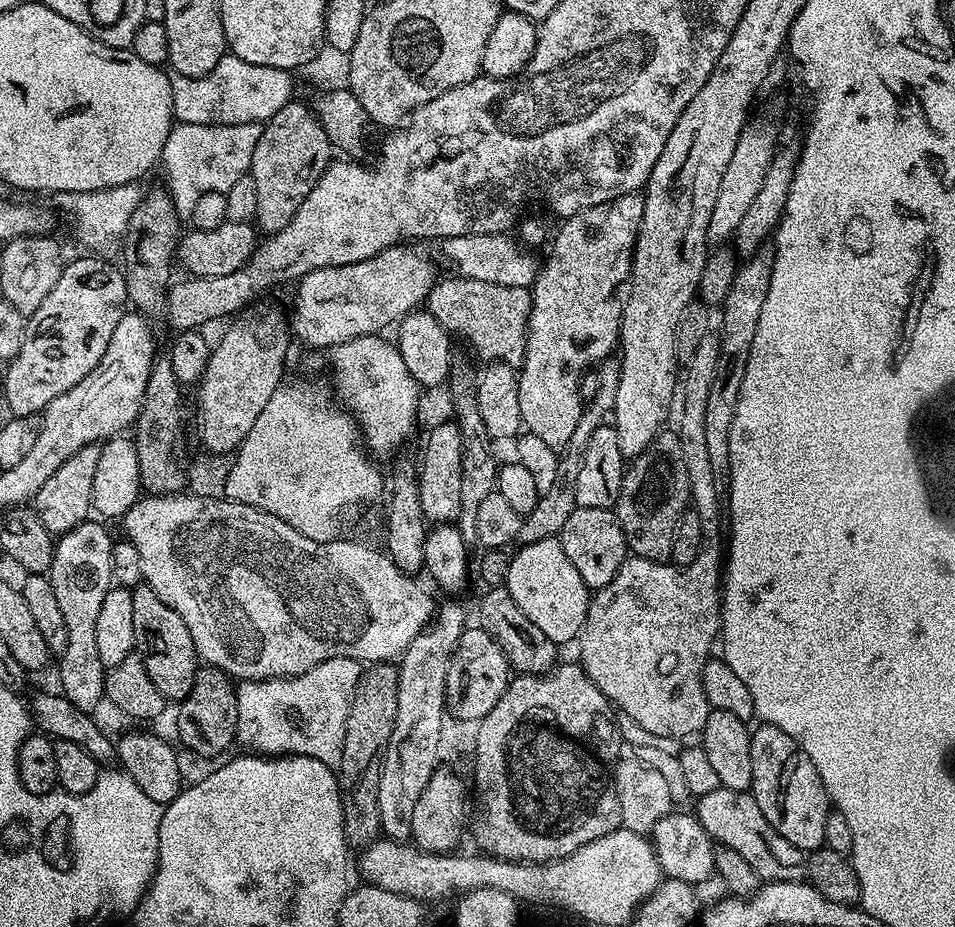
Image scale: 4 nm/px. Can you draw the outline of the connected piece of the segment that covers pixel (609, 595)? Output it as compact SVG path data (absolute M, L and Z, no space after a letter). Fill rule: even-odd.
M710 334L706 338L702 338L701 344L698 345L698 354L694 354L694 358L683 369L682 372L682 400L684 396L684 405L680 408L680 428L678 427L678 435L682 442L682 462L686 462L686 474L690 482L691 490L689 499L692 510L698 514L699 522L702 525L702 540L700 552L696 556L696 568L687 568L677 566L671 562L661 562L659 560L642 560L639 558L629 558L625 560L622 567L618 570L618 574L614 574L614 578L605 588L595 589L594 595L588 601L588 617L584 623L584 631L578 637L578 645L580 644L579 663L582 665L585 674L594 682L594 686L598 686L598 690L602 690L602 694L606 694L608 703L615 706L621 713L632 719L631 723L635 727L644 730L650 730L650 734L658 734L662 738L674 738L683 741L684 736L692 736L703 733L706 726L706 718L710 711L708 707L708 699L702 690L702 670L704 663L713 655L712 643L717 643L720 636L720 606L722 603L722 563L724 560L724 538L719 532L719 504L713 484L713 468L710 466L709 451L706 450L705 439L705 411L706 398L710 393L711 383L714 381L715 367L718 366L719 356L719 335Z

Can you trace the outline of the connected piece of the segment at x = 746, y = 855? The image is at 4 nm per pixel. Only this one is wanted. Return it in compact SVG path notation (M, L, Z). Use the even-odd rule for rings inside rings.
M719 787L710 790L710 794L695 797L694 803L696 820L704 827L709 838L744 858L757 872L761 881L800 882L805 879L805 853L801 852L798 846L786 842L786 838L782 838L782 834L778 834L778 830L774 830L774 826L766 822L766 814L762 814L762 809L751 791L739 792Z

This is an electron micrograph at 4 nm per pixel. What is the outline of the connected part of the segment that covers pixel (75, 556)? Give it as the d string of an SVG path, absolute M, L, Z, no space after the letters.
M89 518L83 524L74 526L74 530L63 533L55 541L56 552L52 556L52 566L46 575L50 586L54 590L54 598L62 609L62 619L66 622L66 650L58 657L60 664L60 688L59 691L78 710L91 713L98 702L104 699L104 674L102 658L98 658L98 629L94 626L98 623L98 614L102 611L102 598L114 587L112 567L110 566L110 554L114 543L111 536L95 519Z

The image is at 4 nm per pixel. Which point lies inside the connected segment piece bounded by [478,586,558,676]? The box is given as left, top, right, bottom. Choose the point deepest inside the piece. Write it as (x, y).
(529, 653)

